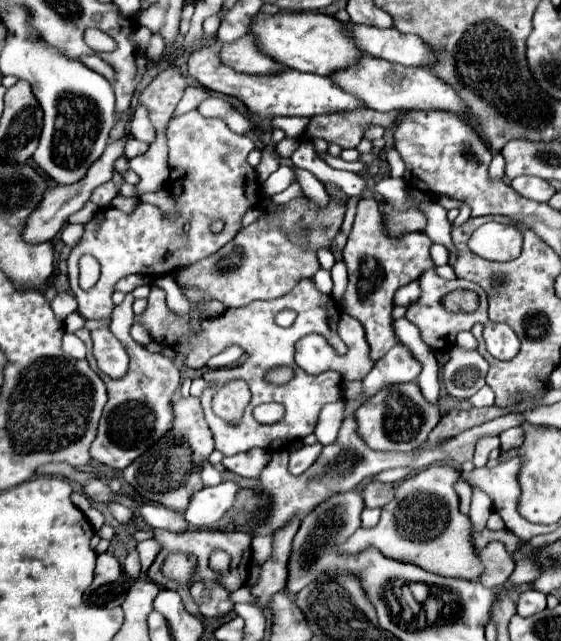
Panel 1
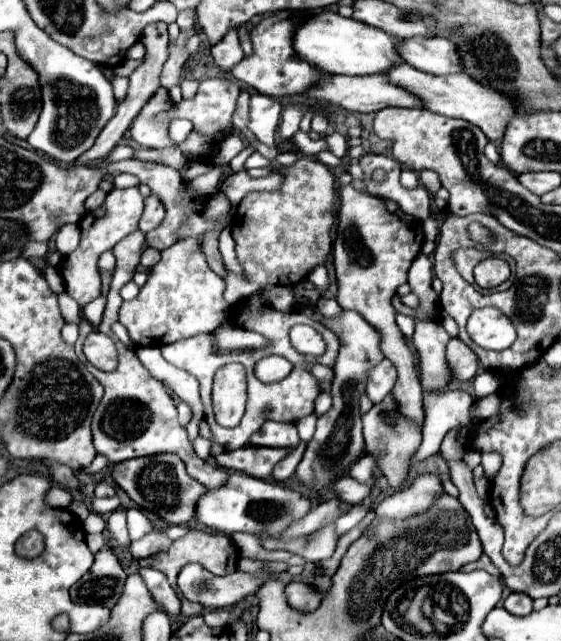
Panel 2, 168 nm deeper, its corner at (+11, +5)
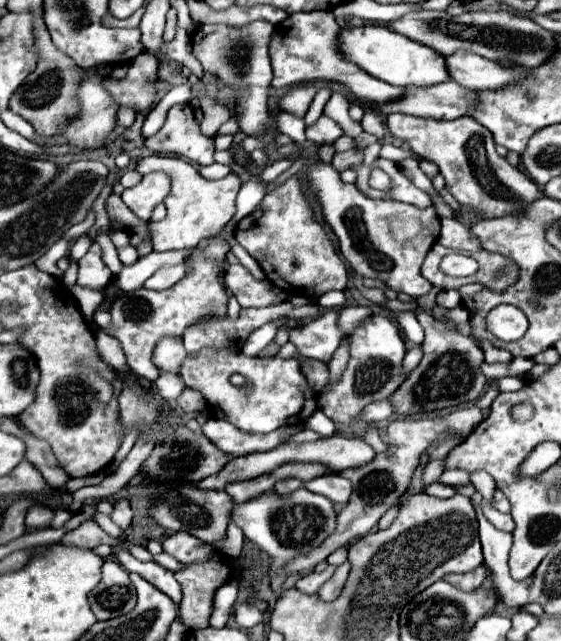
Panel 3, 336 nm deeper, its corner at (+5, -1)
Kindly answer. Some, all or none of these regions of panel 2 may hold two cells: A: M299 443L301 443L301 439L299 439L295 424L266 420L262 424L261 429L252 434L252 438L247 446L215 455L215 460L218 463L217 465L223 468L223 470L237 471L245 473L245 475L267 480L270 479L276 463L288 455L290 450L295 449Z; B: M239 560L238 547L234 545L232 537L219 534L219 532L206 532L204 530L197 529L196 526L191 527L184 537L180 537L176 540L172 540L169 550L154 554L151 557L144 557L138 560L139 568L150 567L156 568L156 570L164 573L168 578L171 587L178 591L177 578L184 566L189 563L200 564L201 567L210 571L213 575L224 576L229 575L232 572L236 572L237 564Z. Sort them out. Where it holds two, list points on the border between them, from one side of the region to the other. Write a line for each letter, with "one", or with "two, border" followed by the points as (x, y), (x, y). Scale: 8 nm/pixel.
A: two, border (249, 444), (253, 443), (276, 448), (288, 447), (290, 449)
B: one

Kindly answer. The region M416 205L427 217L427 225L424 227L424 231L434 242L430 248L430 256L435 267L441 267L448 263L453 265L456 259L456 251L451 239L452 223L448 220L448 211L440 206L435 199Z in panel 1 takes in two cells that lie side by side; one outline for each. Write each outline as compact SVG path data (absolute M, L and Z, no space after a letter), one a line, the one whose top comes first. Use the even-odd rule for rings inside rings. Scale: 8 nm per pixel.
M435 199L416 205L427 217L427 225L424 227L425 233L434 243L441 244L447 248L450 253L448 263L453 265L456 259L456 251L451 239L452 223L448 220L448 211L443 206L440 206Z
M433 243L430 248L430 256L433 259L435 267L441 267L444 266L444 264L448 264L449 255L450 253L447 251L447 248L441 244Z

